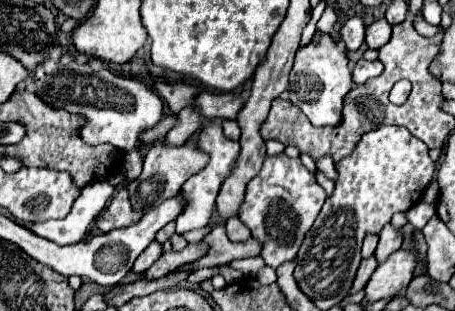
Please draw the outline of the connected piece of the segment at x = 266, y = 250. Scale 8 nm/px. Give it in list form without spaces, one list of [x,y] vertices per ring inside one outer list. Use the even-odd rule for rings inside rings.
[[[285,153],[279,157],[265,157],[261,173],[247,185],[239,219],[249,227],[253,239],[261,243],[259,255],[267,265],[277,269],[285,261],[297,259],[305,233],[315,223],[325,197],[323,187],[315,181],[315,175],[305,169],[301,159],[289,159]]]

